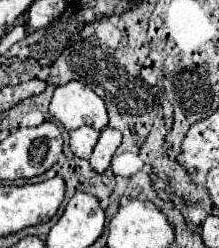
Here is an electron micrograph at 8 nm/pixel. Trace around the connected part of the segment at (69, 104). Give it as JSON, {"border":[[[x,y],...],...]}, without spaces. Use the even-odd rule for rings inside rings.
{"border":[[[71,81],[55,89],[49,103],[49,113],[67,129],[79,129],[83,125],[101,131],[107,127],[107,109],[103,99],[85,83]]]}

